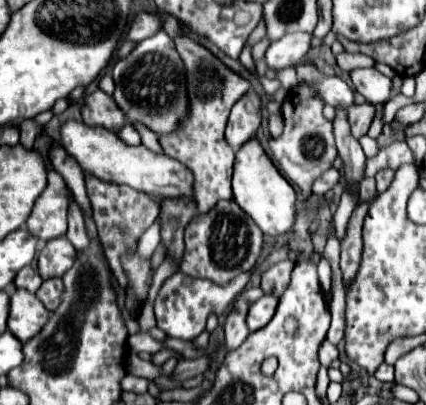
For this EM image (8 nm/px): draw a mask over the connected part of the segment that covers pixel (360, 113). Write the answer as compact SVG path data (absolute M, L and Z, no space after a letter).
M362 103L362 105L350 105L348 107L348 121L350 121L350 127L352 127L352 135L356 139L360 139L362 135L366 135L372 119L374 119L374 105L370 103Z

